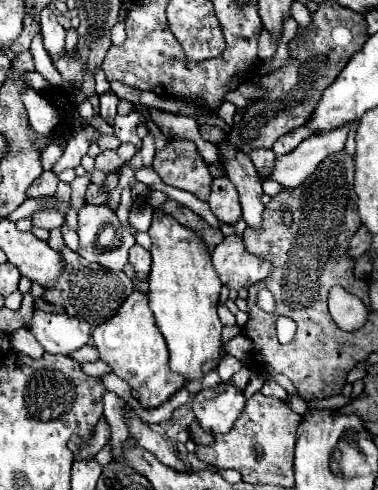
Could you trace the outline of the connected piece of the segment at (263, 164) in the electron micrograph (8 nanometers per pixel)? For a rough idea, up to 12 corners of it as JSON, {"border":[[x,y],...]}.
{"border":[[270,148],[250,152],[256,170],[268,174],[276,154]]}

